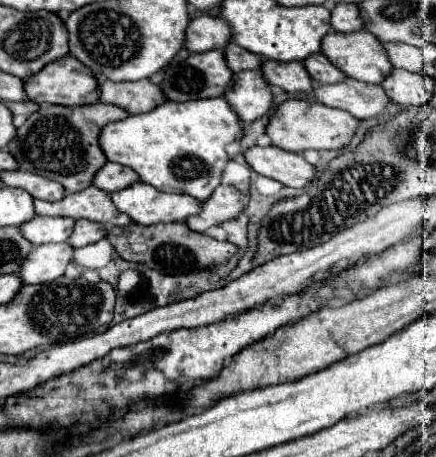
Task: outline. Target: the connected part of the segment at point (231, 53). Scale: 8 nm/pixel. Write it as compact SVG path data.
M228 42L224 48L224 58L226 64L232 72L240 72L240 70L258 70L260 68L260 56L250 54L242 48L238 48L234 42Z

